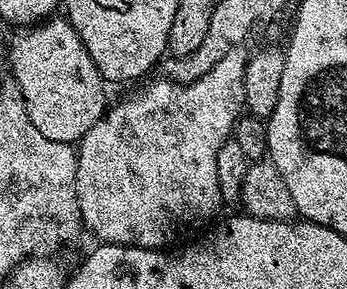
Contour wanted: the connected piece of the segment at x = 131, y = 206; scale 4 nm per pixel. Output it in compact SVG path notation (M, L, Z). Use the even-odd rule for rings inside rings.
M234 48L205 78L197 78L192 84L175 84L166 78L144 83L140 92L125 97L120 104L112 103L103 119L78 141L77 202L84 229L91 231L96 241L163 250L168 247L166 244L190 232L198 233L202 224L210 225L216 219L215 211L221 208L217 150L234 133L235 123L245 112L243 79L247 57L243 48Z

